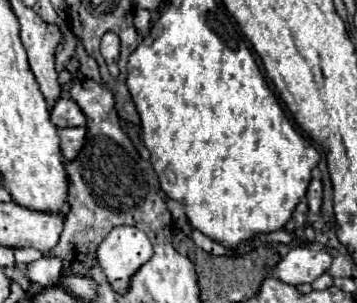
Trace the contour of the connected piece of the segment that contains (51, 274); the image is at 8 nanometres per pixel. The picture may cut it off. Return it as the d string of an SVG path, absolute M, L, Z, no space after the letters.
M41 257L39 261L33 261L27 269L27 279L31 283L39 283L41 287L57 285L61 275L61 259L59 257Z

